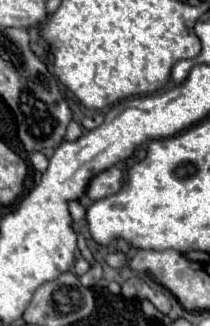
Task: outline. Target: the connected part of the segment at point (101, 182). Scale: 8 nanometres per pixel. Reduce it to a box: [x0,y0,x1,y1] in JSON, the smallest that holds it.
[86,167,122,199]

